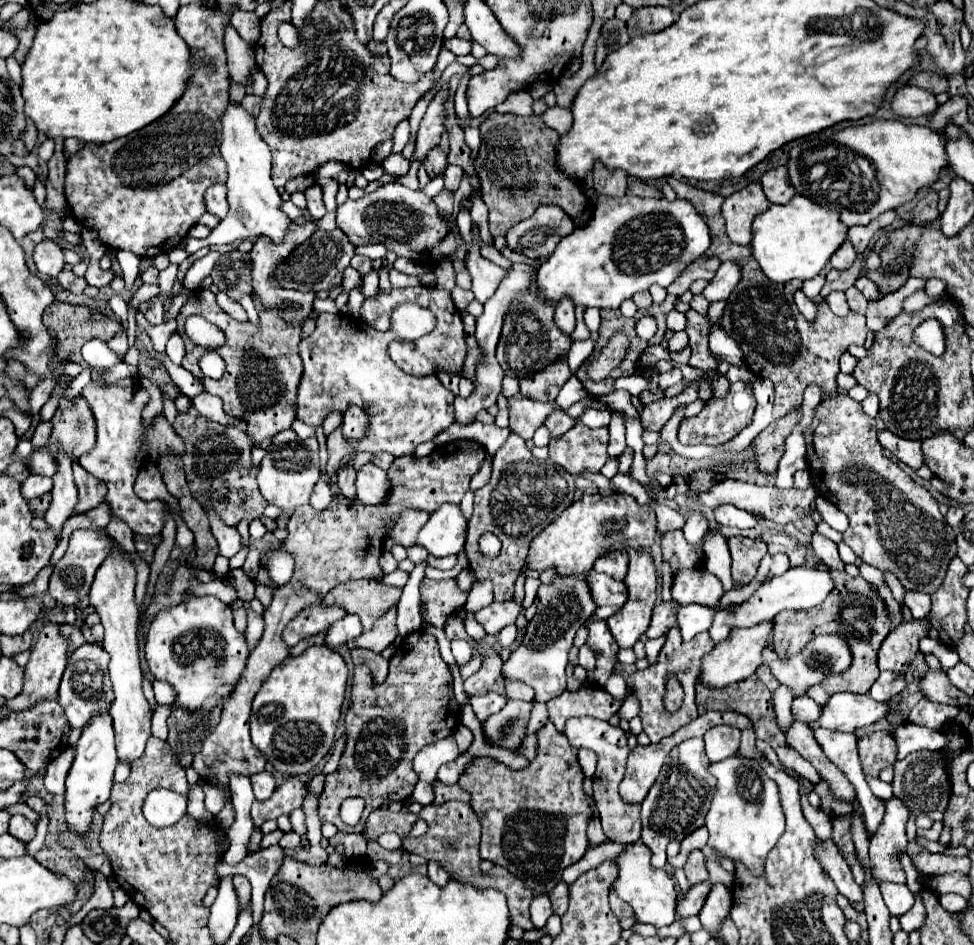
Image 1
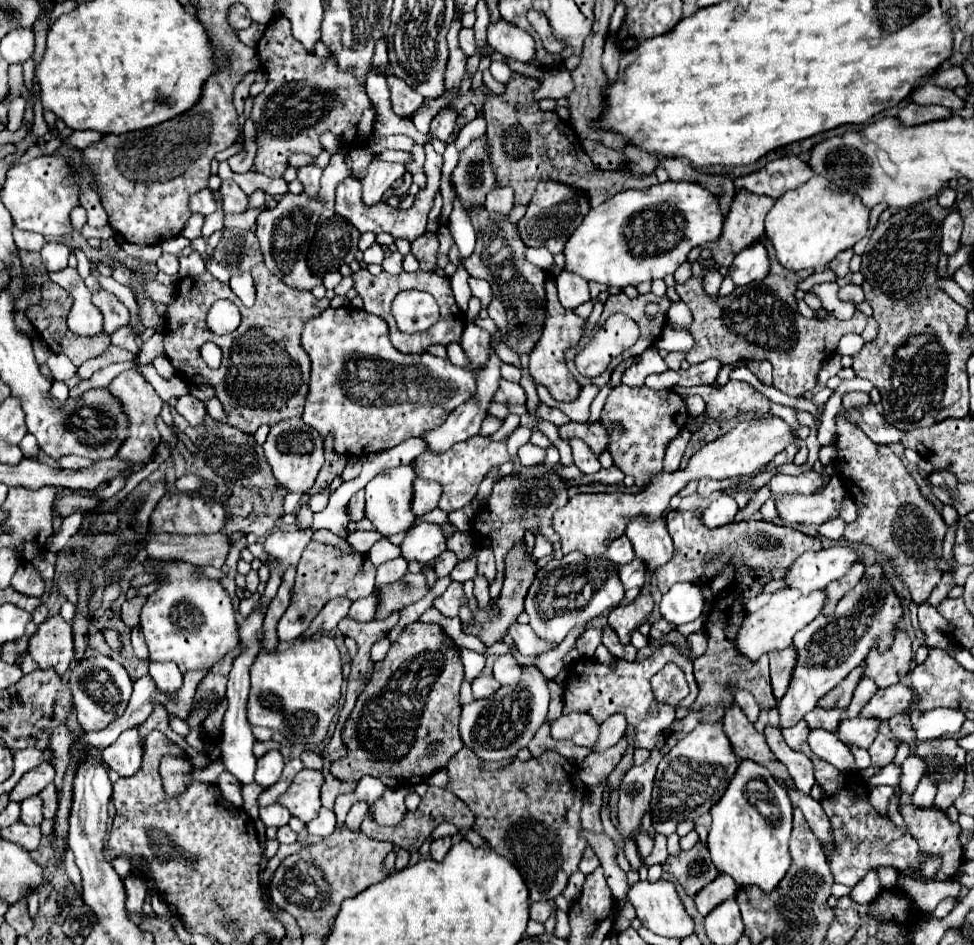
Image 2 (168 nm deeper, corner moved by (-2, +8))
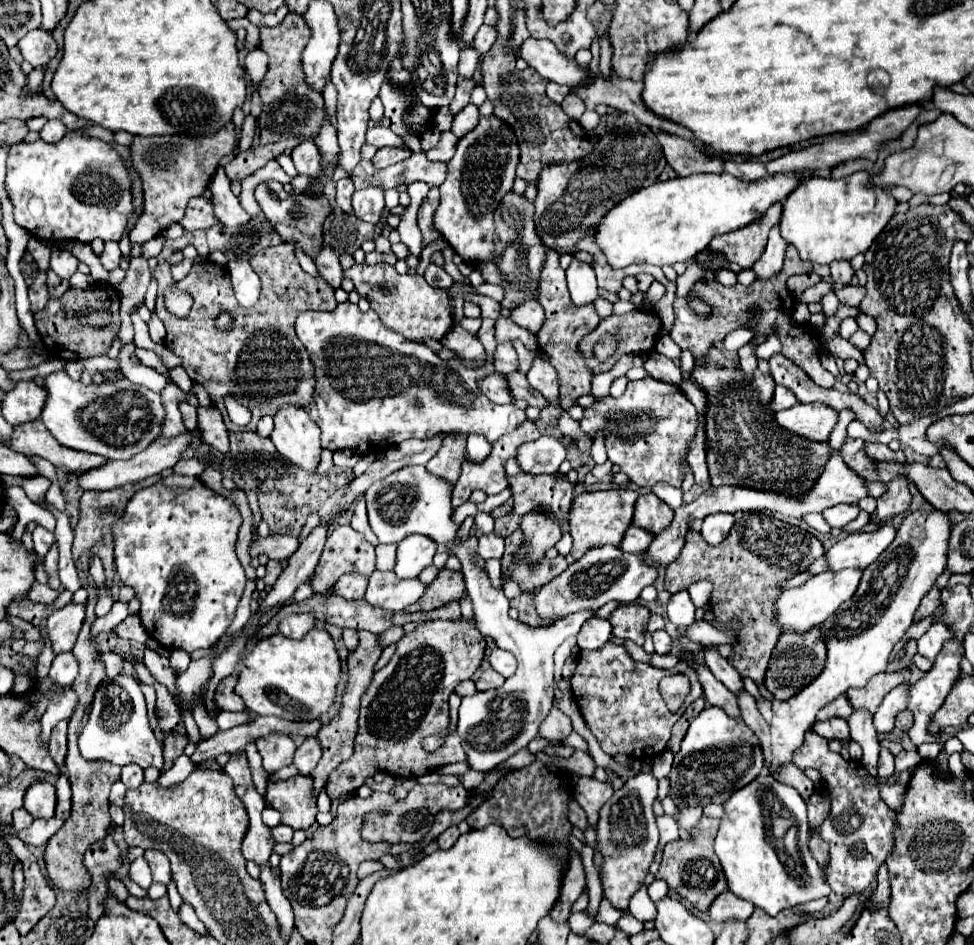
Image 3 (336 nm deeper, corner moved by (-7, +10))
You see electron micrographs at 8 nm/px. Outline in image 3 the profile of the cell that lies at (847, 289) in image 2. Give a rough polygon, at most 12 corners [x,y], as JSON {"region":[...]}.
{"region":[[847,285],[835,295],[843,305],[859,307],[865,287]]}

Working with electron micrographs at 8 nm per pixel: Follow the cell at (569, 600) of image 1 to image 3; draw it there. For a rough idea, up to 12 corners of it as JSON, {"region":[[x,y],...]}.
{"region":[[589,549],[533,593],[543,619],[633,603],[657,569]]}

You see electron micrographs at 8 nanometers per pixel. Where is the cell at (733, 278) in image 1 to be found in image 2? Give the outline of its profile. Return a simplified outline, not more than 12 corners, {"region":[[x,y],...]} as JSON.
{"region":[[764,243],[740,251],[730,265],[736,285],[762,281],[770,271]]}

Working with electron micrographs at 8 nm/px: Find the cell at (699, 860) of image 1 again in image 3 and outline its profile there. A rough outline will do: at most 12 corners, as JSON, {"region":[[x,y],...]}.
{"region":[[719,819],[671,841],[655,877],[707,911],[727,889],[713,851]]}

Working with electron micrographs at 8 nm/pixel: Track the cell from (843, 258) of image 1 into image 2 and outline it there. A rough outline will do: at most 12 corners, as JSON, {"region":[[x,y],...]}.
{"region":[[842,251],[830,263],[838,277],[848,275],[852,251]]}

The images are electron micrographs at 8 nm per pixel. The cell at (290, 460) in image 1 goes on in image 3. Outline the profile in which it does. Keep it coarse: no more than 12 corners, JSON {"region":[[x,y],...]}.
{"region":[[283,405],[271,441],[279,455],[315,471],[319,427],[309,413]]}

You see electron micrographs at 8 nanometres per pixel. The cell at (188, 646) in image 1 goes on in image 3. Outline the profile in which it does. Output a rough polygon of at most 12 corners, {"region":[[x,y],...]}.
{"region":[[197,477],[113,525],[141,623],[191,657],[233,623],[241,515]]}

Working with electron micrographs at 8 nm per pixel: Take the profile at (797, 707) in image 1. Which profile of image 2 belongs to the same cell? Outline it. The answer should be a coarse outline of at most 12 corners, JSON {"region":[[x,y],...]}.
{"region":[[838,709],[810,711],[804,721],[808,729],[836,731],[846,717]]}

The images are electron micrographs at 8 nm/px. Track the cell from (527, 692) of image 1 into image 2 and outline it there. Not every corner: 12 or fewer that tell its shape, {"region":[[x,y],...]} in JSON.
{"region":[[508,655],[496,657],[492,673],[502,685],[518,683],[522,671]]}

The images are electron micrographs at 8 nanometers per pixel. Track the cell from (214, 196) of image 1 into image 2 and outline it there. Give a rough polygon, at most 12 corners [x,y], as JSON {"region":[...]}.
{"region":[[210,189],[190,197],[190,211],[210,215],[216,211],[216,201]]}

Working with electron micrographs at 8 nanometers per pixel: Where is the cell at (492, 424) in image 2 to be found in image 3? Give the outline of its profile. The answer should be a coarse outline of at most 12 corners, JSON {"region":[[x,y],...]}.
{"region":[[483,435],[467,437],[469,461],[483,461],[491,445]]}

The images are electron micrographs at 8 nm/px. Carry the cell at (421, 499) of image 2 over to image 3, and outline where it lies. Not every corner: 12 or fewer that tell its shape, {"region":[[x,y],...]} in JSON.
{"region":[[447,437],[427,463],[435,477],[455,483],[465,461],[465,439]]}

